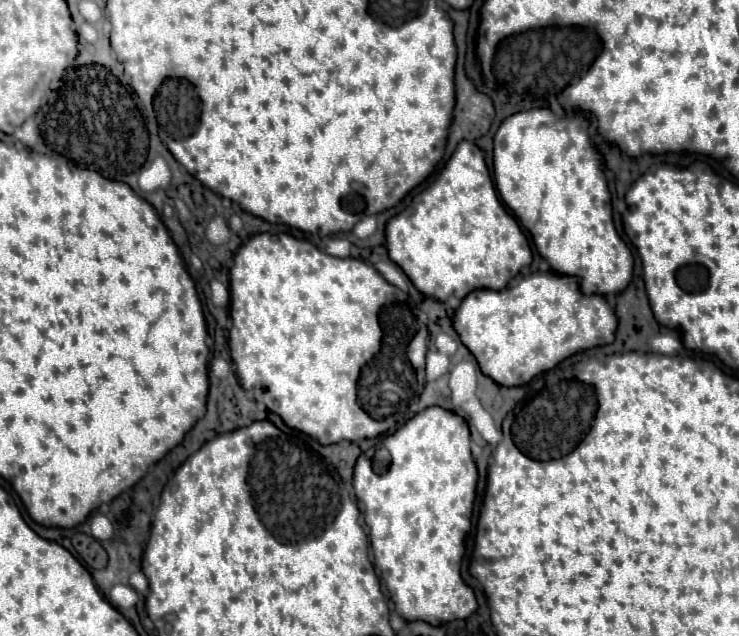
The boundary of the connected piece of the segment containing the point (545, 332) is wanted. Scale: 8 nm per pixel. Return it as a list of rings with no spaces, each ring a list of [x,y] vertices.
[[[533,272],[519,284],[505,290],[473,290],[457,308],[453,318],[455,330],[463,344],[475,354],[483,374],[489,374],[501,386],[519,386],[533,376],[555,368],[561,360],[579,350],[589,350],[615,340],[619,318],[603,294],[583,294],[577,276],[549,272]]]

